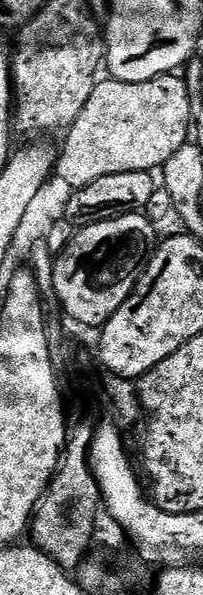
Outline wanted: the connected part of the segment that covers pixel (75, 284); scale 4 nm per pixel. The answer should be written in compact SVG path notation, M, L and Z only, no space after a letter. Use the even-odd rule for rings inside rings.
M119 216L81 228L64 252L55 257L54 288L61 299L63 315L69 321L77 320L88 328L99 329L136 289L136 281L157 243L156 232L146 217Z

